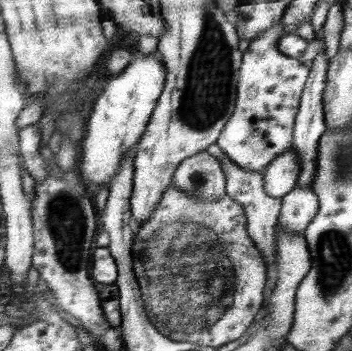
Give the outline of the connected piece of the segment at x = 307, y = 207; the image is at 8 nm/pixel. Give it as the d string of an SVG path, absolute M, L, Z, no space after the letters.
M298 188L291 190L282 197L282 210L278 224L290 232L304 234L305 229L317 214L319 197L311 188Z

